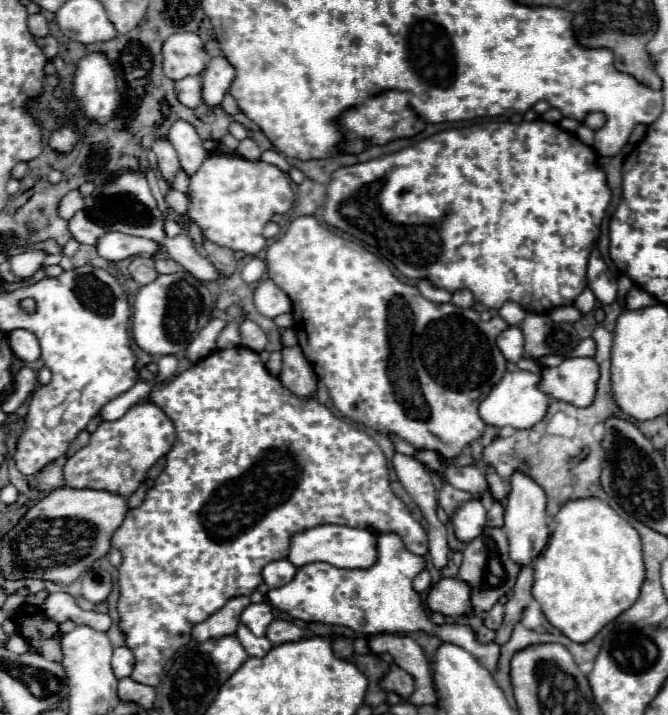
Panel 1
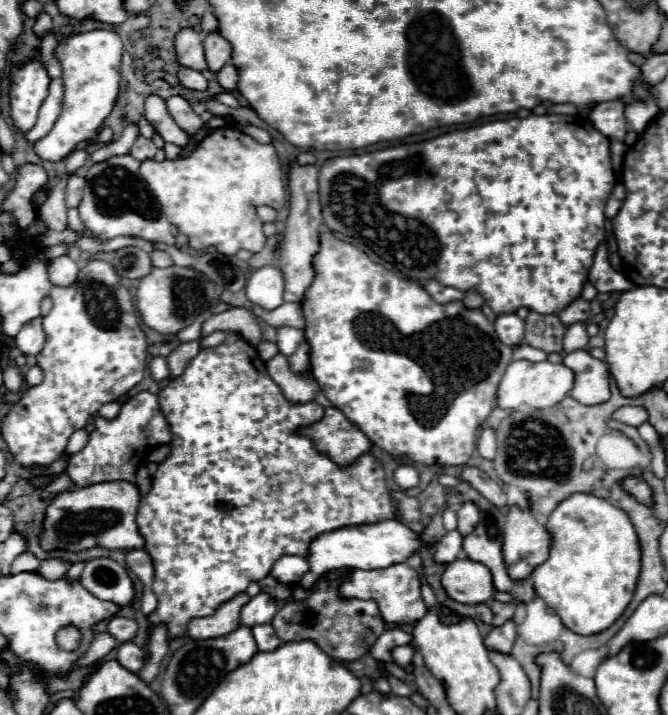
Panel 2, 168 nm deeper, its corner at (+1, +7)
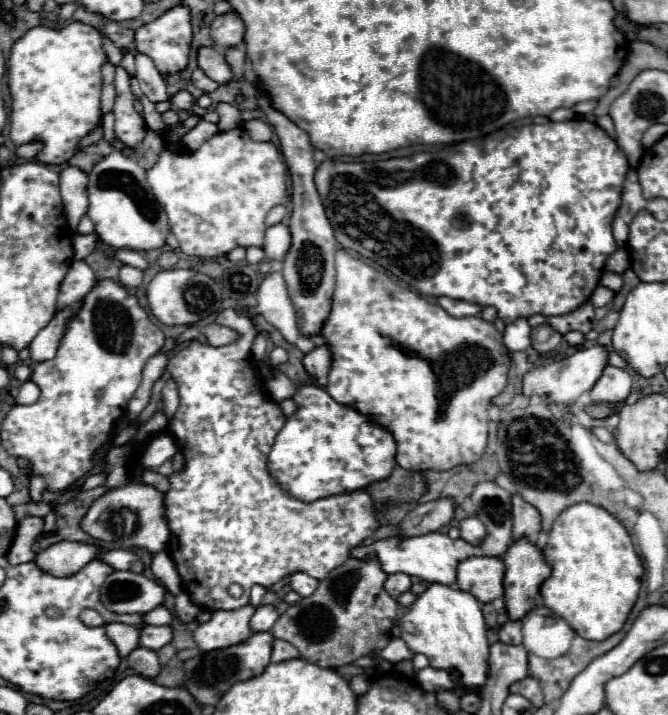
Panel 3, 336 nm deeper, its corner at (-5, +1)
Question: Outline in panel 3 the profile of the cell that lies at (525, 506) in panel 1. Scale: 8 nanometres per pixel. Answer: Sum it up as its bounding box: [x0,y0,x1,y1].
[503,536,551,618]

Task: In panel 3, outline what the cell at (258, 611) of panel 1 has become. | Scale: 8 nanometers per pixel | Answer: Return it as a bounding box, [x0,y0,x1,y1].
[251,606,279,632]

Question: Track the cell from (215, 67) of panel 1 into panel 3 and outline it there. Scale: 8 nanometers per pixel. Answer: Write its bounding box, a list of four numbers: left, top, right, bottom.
[211,12,245,48]

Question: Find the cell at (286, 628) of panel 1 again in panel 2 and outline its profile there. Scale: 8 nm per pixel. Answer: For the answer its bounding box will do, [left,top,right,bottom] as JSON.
[271,568,387,662]

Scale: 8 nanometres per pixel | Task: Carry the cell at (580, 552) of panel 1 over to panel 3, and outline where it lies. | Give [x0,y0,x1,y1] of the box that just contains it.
[541,502,643,640]

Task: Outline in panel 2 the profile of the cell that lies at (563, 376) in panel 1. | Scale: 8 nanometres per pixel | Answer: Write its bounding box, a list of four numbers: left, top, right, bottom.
[565,350,611,404]

